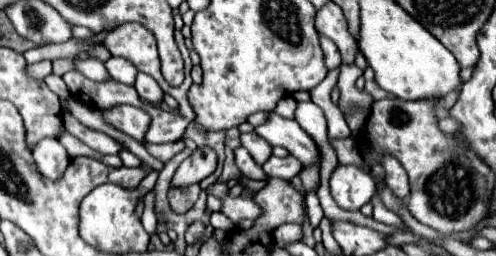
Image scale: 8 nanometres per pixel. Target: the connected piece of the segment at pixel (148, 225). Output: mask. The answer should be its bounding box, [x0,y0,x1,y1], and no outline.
[141,192,157,234]

